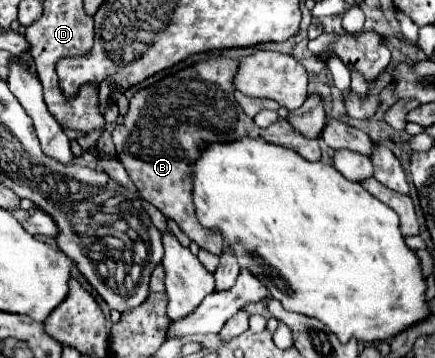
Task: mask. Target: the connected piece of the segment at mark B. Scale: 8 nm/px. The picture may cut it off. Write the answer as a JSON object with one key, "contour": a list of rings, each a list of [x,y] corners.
{"contour":[[[238,49],[226,51],[220,57],[200,61],[188,69],[178,71],[160,79],[156,85],[150,85],[138,91],[130,99],[130,111],[124,117],[122,127],[116,125],[112,139],[116,153],[132,183],[136,185],[140,197],[152,203],[164,213],[166,219],[178,223],[178,227],[188,235],[192,243],[200,249],[220,255],[224,249],[222,235],[214,229],[206,229],[196,219],[192,203],[192,161],[196,161],[206,143],[228,143],[242,137],[264,139],[272,145],[280,145],[300,153],[306,161],[320,159],[318,141],[308,141],[300,137],[286,119],[274,123],[274,127],[260,129],[254,121],[240,109],[234,99],[234,71],[242,53]]]}

